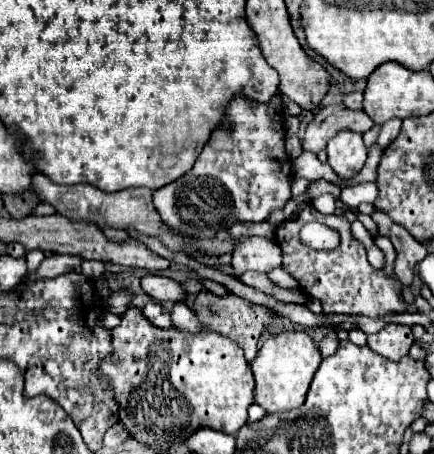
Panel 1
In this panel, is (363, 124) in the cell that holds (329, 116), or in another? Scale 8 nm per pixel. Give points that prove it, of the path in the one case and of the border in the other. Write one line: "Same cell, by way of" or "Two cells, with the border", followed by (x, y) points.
Same cell, by way of (350, 124)

